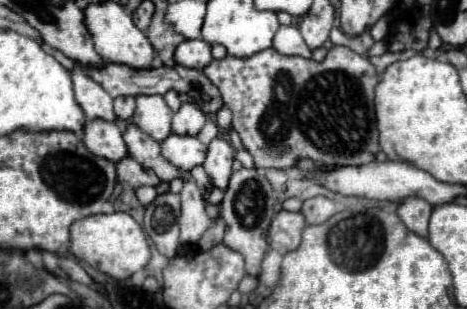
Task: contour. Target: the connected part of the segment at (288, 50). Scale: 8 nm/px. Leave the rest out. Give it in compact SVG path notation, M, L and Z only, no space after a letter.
M289 25L289 27L279 27L275 39L273 39L273 47L281 53L281 55L299 55L305 59L311 59L311 51L305 47L305 41L301 39L301 33L297 27Z

